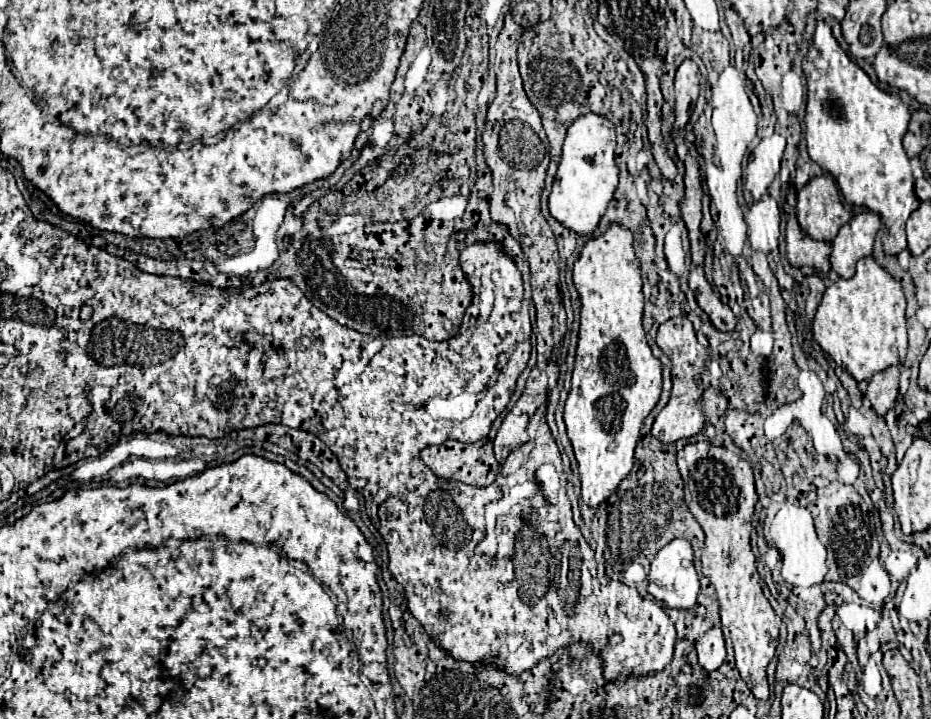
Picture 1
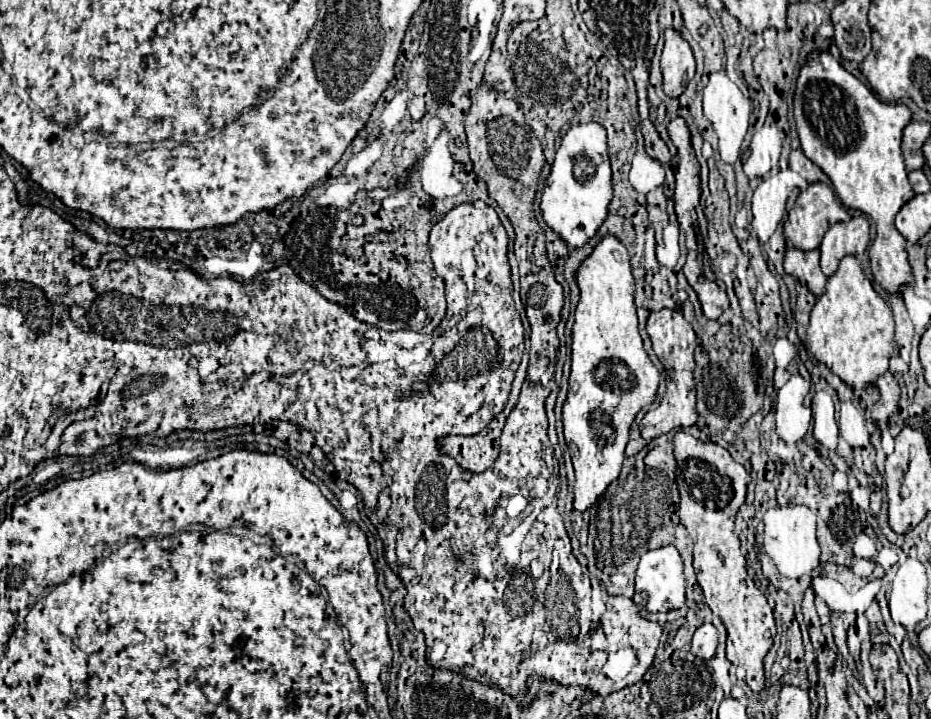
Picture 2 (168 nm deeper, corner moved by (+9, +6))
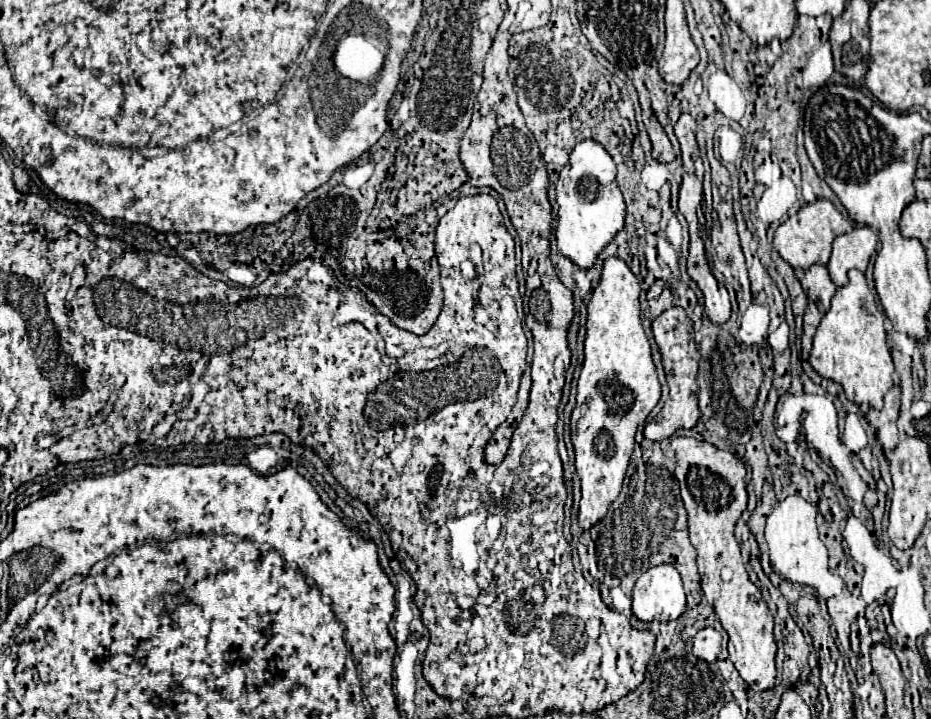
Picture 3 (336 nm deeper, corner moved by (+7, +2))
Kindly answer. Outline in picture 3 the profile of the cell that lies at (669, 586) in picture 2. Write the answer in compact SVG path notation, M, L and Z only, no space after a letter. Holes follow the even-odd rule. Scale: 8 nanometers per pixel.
M672 564L648 568L632 592L632 612L638 620L676 620L686 612L686 594Z

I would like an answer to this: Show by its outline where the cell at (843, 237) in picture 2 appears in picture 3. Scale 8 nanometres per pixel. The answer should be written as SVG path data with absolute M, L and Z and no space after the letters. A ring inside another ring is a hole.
M860 226L848 234L838 236L832 244L832 256L826 266L832 282L836 286L846 286L850 270L856 268L860 272L866 272L868 262L876 252L876 244L878 236L868 226Z

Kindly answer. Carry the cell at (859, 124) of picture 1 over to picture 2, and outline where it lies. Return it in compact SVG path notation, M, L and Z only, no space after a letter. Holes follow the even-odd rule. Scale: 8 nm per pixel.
M816 50L808 54L796 82L794 118L804 154L824 170L842 204L874 220L878 238L868 256L876 282L890 292L900 292L904 284L912 282L906 240L894 226L894 216L914 196L900 150L902 130L910 122L908 106L880 102L830 52Z

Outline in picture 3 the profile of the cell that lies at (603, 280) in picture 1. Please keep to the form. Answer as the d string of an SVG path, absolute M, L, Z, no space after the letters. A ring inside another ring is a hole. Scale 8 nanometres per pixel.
M608 258L602 268L600 284L594 288L588 304L588 322L586 322L586 344L584 344L584 366L578 380L576 408L572 412L572 444L576 452L576 472L582 480L582 500L578 512L580 528L588 530L600 522L610 504L618 498L622 482L626 476L628 460L634 450L634 434L640 422L646 420L650 410L660 400L660 382L656 376L656 366L650 354L650 342L644 334L640 322L640 284L632 270L620 258Z

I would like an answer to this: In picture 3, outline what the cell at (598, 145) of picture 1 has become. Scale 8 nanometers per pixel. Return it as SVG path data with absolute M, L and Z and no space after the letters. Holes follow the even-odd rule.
M594 140L576 144L568 164L560 172L556 192L560 206L556 246L560 254L570 258L578 268L592 268L598 254L624 228L626 218L624 198L616 186L616 164L612 162L612 156Z

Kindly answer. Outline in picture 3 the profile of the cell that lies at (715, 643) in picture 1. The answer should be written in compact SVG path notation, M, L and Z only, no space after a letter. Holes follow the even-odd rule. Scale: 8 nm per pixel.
M704 628L694 636L694 656L706 660L706 662L714 662L721 653L722 635L714 628Z

